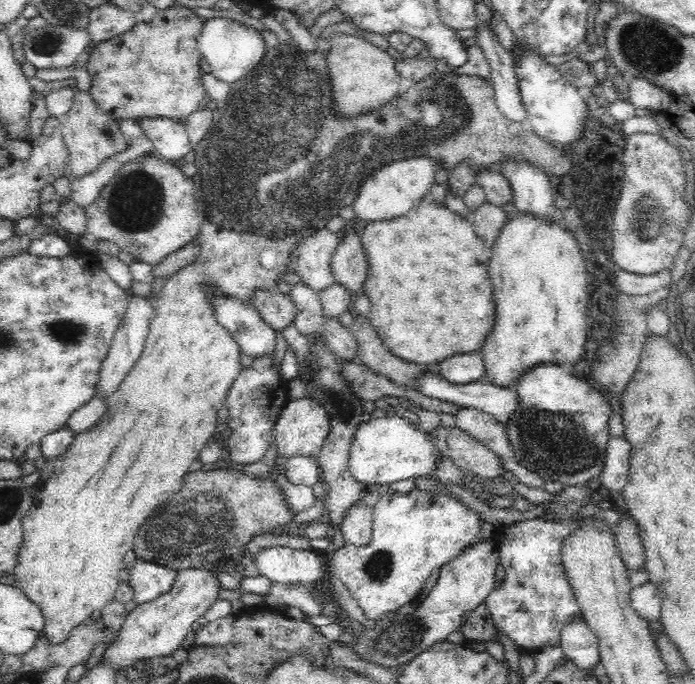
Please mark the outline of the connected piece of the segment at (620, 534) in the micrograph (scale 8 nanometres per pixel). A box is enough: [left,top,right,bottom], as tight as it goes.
[613,514,646,571]

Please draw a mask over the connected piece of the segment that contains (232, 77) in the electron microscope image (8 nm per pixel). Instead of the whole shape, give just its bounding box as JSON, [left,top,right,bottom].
[198,17,266,85]

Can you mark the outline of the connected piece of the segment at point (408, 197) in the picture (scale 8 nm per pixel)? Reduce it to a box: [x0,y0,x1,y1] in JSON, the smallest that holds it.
[353,158,436,222]

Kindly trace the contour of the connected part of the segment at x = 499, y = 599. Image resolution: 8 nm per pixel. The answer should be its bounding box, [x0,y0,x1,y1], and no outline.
[485,517,581,653]

